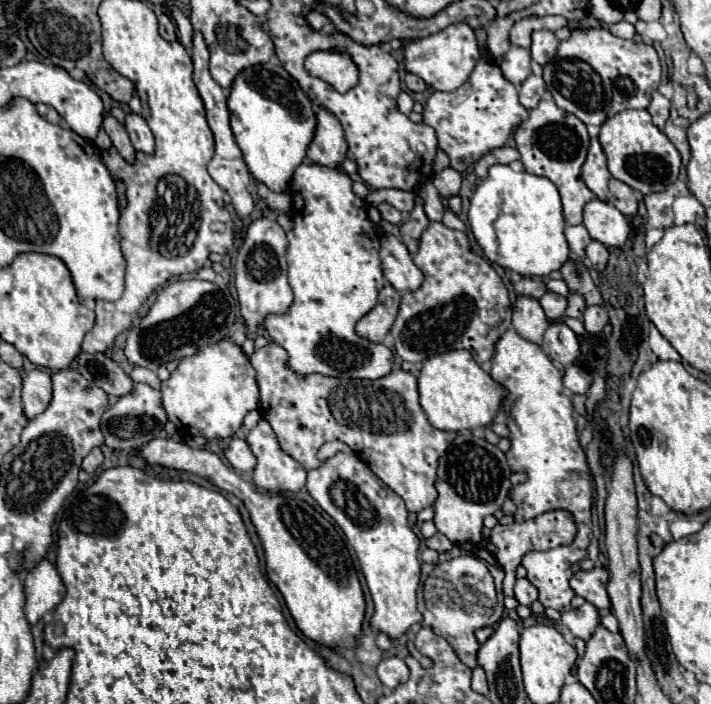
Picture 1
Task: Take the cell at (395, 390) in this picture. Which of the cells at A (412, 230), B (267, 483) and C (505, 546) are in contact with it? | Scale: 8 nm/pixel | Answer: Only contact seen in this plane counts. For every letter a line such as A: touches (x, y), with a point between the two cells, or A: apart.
A: apart
B: touches (279, 444)
C: apart

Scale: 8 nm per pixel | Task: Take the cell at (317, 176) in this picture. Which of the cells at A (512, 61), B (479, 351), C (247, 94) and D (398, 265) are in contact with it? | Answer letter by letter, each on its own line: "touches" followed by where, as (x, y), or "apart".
A: apart
B: touches (393, 351)
C: touches (293, 173)
D: touches (380, 259)

